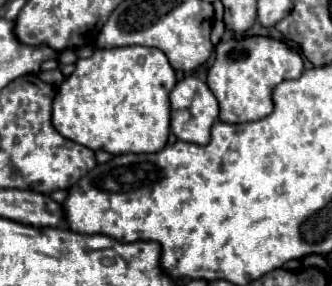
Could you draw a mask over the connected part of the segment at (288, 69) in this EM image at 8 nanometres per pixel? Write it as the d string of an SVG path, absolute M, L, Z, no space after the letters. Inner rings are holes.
M249 36L249 38L233 38L217 44L215 62L209 68L207 84L215 98L219 100L219 120L229 124L253 122L269 116L273 112L271 92L283 80L299 78L303 72L303 58L299 52L289 48L287 44L275 38L265 36Z

